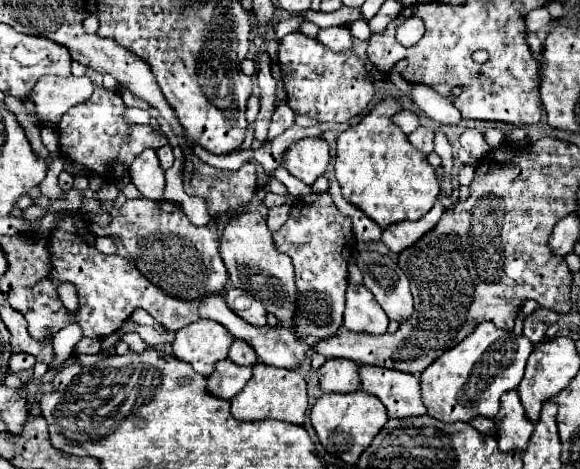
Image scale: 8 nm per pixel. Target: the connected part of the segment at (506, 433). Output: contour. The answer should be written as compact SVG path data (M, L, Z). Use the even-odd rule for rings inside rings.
M517 390L507 392L501 398L501 410L495 416L495 424L499 426L497 442L499 442L501 452L511 452L511 450L525 452L527 450L527 442L533 434L535 424L525 418L525 410L519 402Z

